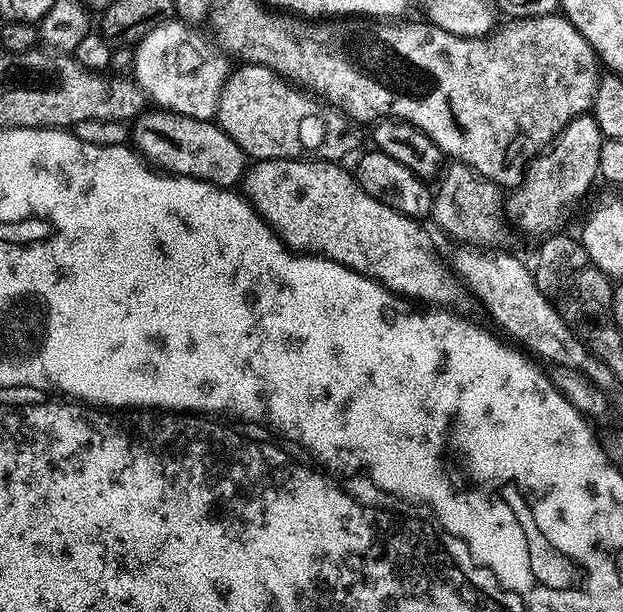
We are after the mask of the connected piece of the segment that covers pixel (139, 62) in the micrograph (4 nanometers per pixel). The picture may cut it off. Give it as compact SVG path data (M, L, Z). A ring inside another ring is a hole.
M181 20L152 28L136 43L132 77L147 99L158 105L155 107L171 114L210 120L217 115L222 89L232 73L231 59L209 37L194 30L197 29L193 25Z

